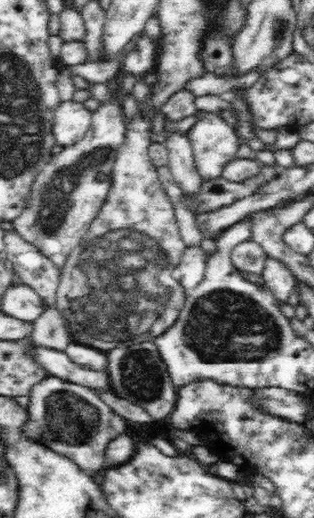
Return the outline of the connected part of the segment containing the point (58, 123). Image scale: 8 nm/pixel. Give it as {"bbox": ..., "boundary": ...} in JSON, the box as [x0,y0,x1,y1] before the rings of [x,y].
{"bbox":[53,100,91,147],"boundary":[[[61,100],[54,110],[53,132],[57,147],[80,141],[91,127],[91,112],[84,101]]]}

